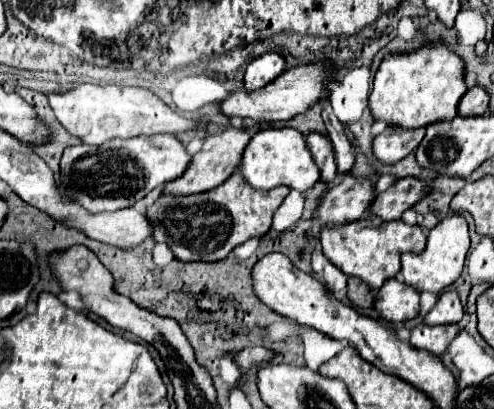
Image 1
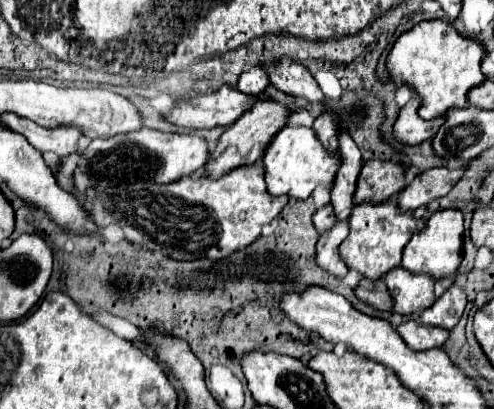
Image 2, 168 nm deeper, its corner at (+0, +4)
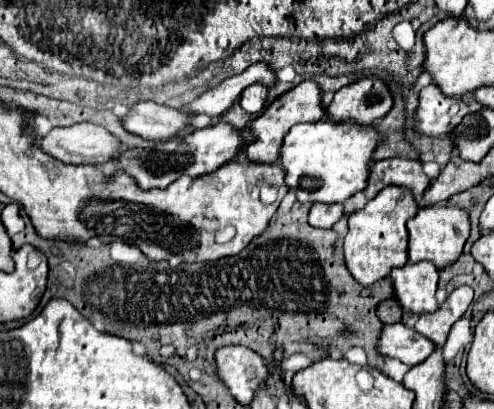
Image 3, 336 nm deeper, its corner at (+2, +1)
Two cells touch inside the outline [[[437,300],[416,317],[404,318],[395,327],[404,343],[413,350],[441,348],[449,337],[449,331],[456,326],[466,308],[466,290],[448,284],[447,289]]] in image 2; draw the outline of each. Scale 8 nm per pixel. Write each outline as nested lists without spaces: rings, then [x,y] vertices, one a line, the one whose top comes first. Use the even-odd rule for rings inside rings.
[[[450,283],[445,291],[432,306],[417,314],[422,325],[449,331],[457,325],[468,302],[466,290]]]
[[[416,317],[404,318],[395,330],[409,348],[419,351],[441,348],[449,337],[449,330],[422,325]]]

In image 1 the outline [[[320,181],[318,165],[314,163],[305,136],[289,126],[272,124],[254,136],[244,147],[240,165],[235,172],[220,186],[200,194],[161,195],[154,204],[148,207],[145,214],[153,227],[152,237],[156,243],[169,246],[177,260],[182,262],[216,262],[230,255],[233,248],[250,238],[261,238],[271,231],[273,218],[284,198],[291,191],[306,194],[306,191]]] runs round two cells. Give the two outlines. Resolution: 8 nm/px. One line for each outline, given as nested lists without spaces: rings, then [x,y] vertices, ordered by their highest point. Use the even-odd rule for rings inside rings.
[[[276,124],[255,132],[244,147],[240,165],[235,171],[251,188],[263,191],[288,187],[291,191],[306,194],[311,186],[320,181],[318,165],[314,163],[313,156],[309,152],[305,136],[295,128]]]
[[[238,172],[232,173],[220,186],[200,194],[161,195],[154,204],[148,207],[145,214],[153,227],[152,237],[156,243],[169,246],[177,260],[182,262],[216,262],[230,255],[233,248],[250,238],[261,238],[271,231],[273,218],[286,195],[291,192],[288,187],[277,187],[273,190],[251,188]]]

